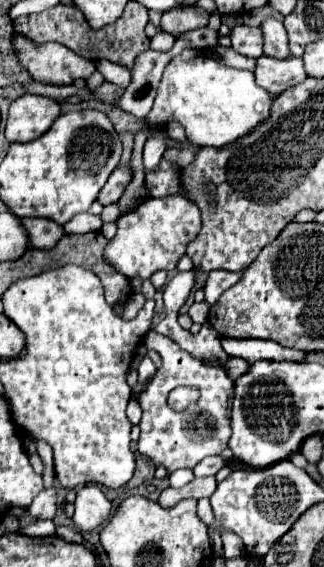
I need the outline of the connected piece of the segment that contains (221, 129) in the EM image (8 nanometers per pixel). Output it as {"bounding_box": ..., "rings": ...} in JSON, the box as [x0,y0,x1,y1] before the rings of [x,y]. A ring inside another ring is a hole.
{"bounding_box":[146,48,272,148],"rings":[[[188,48],[170,60],[146,122],[150,126],[166,126],[170,118],[174,118],[184,126],[190,143],[222,148],[250,134],[250,130],[254,130],[258,124],[262,124],[262,120],[266,120],[266,116],[270,116],[272,96],[256,86],[252,72],[228,68],[218,60],[200,56],[200,50]]]}

